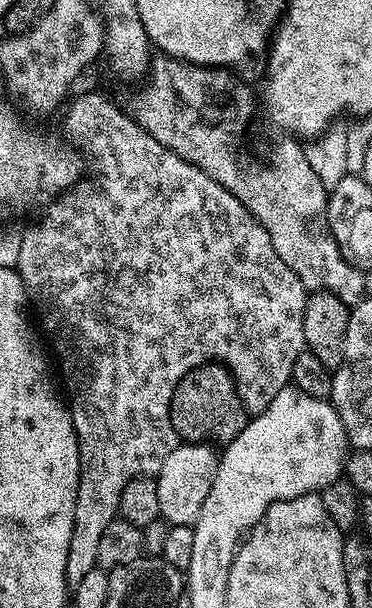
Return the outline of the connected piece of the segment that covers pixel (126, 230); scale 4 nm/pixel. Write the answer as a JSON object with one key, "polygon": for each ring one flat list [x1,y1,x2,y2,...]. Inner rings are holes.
{"polygon":[[86,92,86,93,84,93,84,94,83,94,83,96,78,96,78,97,76,97,76,96,77,96,77,95,75,95,75,96,74,96,74,97,73,97,73,99,71,99,71,100,70,100,70,101,69,101,69,104,68,104,68,107,67,107,67,108,66,108,66,109,65,109,65,112,66,112,66,111,67,111,67,112,66,112,66,136,67,136,67,137,66,137,66,136,65,136,65,139,66,139,66,140,67,140,67,141,69,141,69,143,70,143,70,144,71,144,71,145,73,145,73,147,74,147,74,148,75,148,75,149,77,149,77,151,78,151,78,152,79,152,79,153,80,153,80,156,81,156,81,159,82,159,82,160,83,160,83,161,84,161,84,164,85,164,85,167,86,167,86,164,87,164,87,166,88,166,88,167,90,167,90,168,91,168,91,170,92,170,92,171,94,171,94,172,95,172,95,174,96,174,96,175,98,175,98,177,96,177,96,178,95,178,95,180,84,180,84,178,82,178,82,179,79,179,79,180,78,180,78,181,77,181,77,183,75,183,75,184,74,184,74,185,73,185,73,187,71,187,71,188,70,188,70,189,69,189,69,190,66,190,66,191,64,191,64,192,62,192,62,193,61,193,61,195,59,195,59,196,58,196,58,197,57,197,57,198,54,198,54,201,52,201,52,202,51,202,51,204,50,204,50,205,48,205,48,206,47,206,47,208,46,208,46,213,44,213,44,214,43,214,43,216,42,216,42,217,40,217,40,218,39,218,39,220,38,220,38,221,36,221,36,222,35,222,35,224,34,224,34,225,32,225,32,226,31,226,31,228,30,228,30,229,28,229,28,230,27,230,27,229,25,229,25,231,23,231,23,232,22,232,22,245,21,245,21,246,20,246,20,258,19,258,19,259,18,259,18,267,17,267,17,269,16,269,16,271,17,271,17,273,18,273,18,276,19,276,19,277,20,277,20,278,21,278,21,279,22,279,22,281,23,281,23,282,24,282,24,286,25,286,25,287,26,287,26,294,27,294,27,297,28,297,28,300,29,300,29,303,30,303,30,304,31,304,31,305,32,305,32,308,33,308,33,311,34,311,34,312,35,312,35,313,36,313,36,316,37,316,37,319,38,319,38,316,39,316,39,318,40,318,40,319,42,319,42,328,43,328,43,329,42,329,42,328,41,328,41,331,42,331,42,332,43,332,43,333,44,333,44,336,45,336,45,332,44,332,44,331,46,331,46,336,47,336,47,337,46,337,46,336,45,336,45,339,46,339,46,340,47,340,47,341,48,341,48,344,49,344,49,340,48,340,48,339,50,339,50,344,51,344,51,345,50,345,50,344,49,344,49,347,50,347,50,348,51,348,51,349,52,349,52,352,53,352,53,348,52,348,52,347,54,347,54,352,55,352,55,354,56,354,56,355,58,355,58,360,59,360,59,362,60,362,60,363,62,363,62,372,63,372,63,374,64,374,64,375,66,375,66,388,65,388,65,384,64,384,64,392,65,392,65,395,66,395,66,396,67,396,67,397,68,397,68,407,69,407,69,410,70,410,70,417,71,417,71,418,73,418,73,420,74,420,74,429,75,429,75,430,76,430,76,434,77,434,77,435,78,435,78,457,79,457,79,458,80,458,80,470,79,470,79,471,78,471,78,493,77,493,77,494,76,494,76,514,75,514,75,515,74,515,74,525,73,525,73,526,72,526,72,542,71,542,71,543,70,543,70,549,69,549,69,550,68,550,68,566,67,566,67,567,66,567,66,582,67,582,67,585,70,585,70,586,73,586,73,585,75,585,75,584,78,584,78,583,79,583,79,582,80,582,80,578,84,578,84,574,88,574,88,570,92,570,92,569,93,569,93,568,95,568,95,566,96,566,96,565,97,565,97,563,98,563,98,559,97,559,97,558,96,558,96,550,97,550,97,548,99,548,99,547,100,547,100,537,101,537,101,536,102,536,102,535,103,535,103,534,104,534,104,530,105,530,105,529,106,529,106,528,107,528,107,527,108,527,108,522,112,522,112,521,113,521,113,520,114,520,114,519,116,519,116,517,117,517,117,516,118,516,118,503,119,503,119,502,120,502,120,494,121,494,121,493,122,493,122,491,123,491,123,490,124,490,124,486,128,486,128,482,132,482,132,478,136,478,136,477,137,477,137,476,140,476,140,475,143,475,143,476,152,476,152,477,157,477,157,475,158,475,158,472,159,472,159,470,161,470,161,469,162,469,162,467,163,467,163,466,164,466,164,458,168,458,168,454,172,454,172,450,173,450,173,449,174,449,174,448,175,448,175,446,176,446,176,437,175,437,175,435,174,435,174,427,173,427,173,426,172,426,172,422,171,422,171,421,170,421,170,403,171,403,171,402,172,402,172,394,173,394,173,393,174,393,174,391,175,391,175,390,176,390,176,386,177,386,177,385,178,385,178,383,179,383,179,382,180,382,180,378,184,378,184,374,188,374,188,373,189,373,189,372,191,372,191,370,193,370,193,369,194,369,194,368,199,368,199,367,200,367,200,366,201,366,201,365,202,365,202,364,208,364,208,363,211,363,211,362,217,362,217,363,219,363,219,364,224,364,224,365,226,365,226,367,227,367,227,368,229,368,229,370,230,370,230,372,231,372,231,374,233,374,233,376,234,376,234,384,235,384,235,386,236,386,236,387,237,387,237,388,238,388,238,393,239,393,239,394,240,394,240,398,241,398,241,399,242,399,242,405,243,405,243,406,245,406,245,407,246,407,246,411,247,411,247,413,249,413,249,415,250,415,250,416,258,416,258,415,260,415,260,414,261,414,261,412,263,412,263,411,264,411,264,410,268,410,268,406,269,406,269,404,270,404,270,403,272,403,272,398,276,398,276,394,280,394,280,390,284,390,284,389,285,389,285,388,287,388,287,386,288,386,288,385,289,385,289,384,290,384,290,383,291,383,291,378,290,378,290,375,291,375,291,374,292,374,292,366,296,366,296,358,300,358,300,354,301,354,301,353,302,353,302,352,305,352,305,351,306,351,306,339,305,339,305,338,304,338,304,310,305,310,305,309,306,309,306,298,307,298,307,295,308,295,308,293,307,293,307,291,306,291,306,287,305,287,305,286,303,286,303,284,302,284,302,283,301,283,301,282,300,282,300,278,296,278,296,274,292,274,292,270,291,270,291,269,290,269,290,268,289,268,289,267,288,267,288,265,287,265,287,264,286,264,286,263,285,263,285,262,284,262,284,261,282,261,282,260,281,260,281,258,280,258,280,254,276,254,276,246,272,246,272,238,268,238,268,234,267,234,267,233,266,233,266,231,265,231,265,230,264,230,264,226,260,226,260,222,259,222,259,221,258,221,258,220,257,220,257,218,256,218,256,217,255,217,255,216,254,216,254,215,253,215,253,214,251,214,251,212,250,212,250,211,248,211,248,210,247,210,247,209,246,209,246,208,245,208,245,206,244,206,244,205,243,205,243,204,241,204,241,202,240,202,240,201,238,201,238,200,237,200,237,198,236,198,236,197,234,197,234,195,232,195,232,193,230,193,230,192,229,192,229,191,228,191,228,190,227,190,227,188,225,188,225,187,224,187,224,186,220,186,220,185,219,185,219,184,217,184,217,183,216,183,216,182,215,182,215,181,214,181,214,180,213,180,213,179,212,179,212,178,208,178,208,174,204,174,204,173,203,173,203,172,202,172,202,171,200,171,200,170,199,170,199,168,197,168,197,167,196,167,196,166,192,166,192,165,191,165,191,164,189,164,189,163,188,163,188,162,184,162,184,158,180,158,180,157,179,157,179,156,177,156,177,155,176,155,176,153,175,153,175,152,174,152,174,151,173,151,173,150,172,150,172,149,170,149,170,148,165,148,165,147,164,147,164,145,163,145,163,144,161,144,161,143,160,143,160,142,156,142,156,138,152,138,152,134,151,134,151,133,150,133,150,132,148,132,148,131,146,131,146,129,145,129,145,128,142,128,142,127,141,127,141,126,139,126,139,125,138,125,138,123,137,123,137,122,136,122,136,121,134,121,134,117,133,117,133,115,130,115,130,114,127,114,127,113,126,113,126,116,125,116,125,114,124,114,124,113,122,113,122,112,121,112,121,110,120,110,120,109,118,109,118,108,117,108,117,106,116,106,116,105,114,105,114,104,113,104,113,102,112,102,112,101,110,101,110,100,108,100,108,99,107,99,107,98,106,98,106,97,104,97,104,96,100,96,100,95,99,95,99,94,98,94,98,93,96,93,96,92]]}

